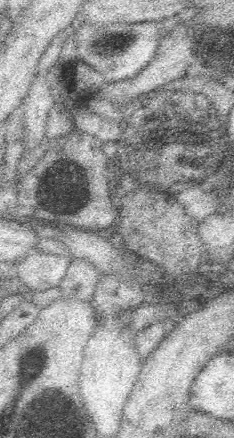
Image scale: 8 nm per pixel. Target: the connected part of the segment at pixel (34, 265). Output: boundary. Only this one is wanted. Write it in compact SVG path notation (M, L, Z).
M33 252L19 264L19 278L31 290L47 290L61 284L67 266L69 260L63 256Z

